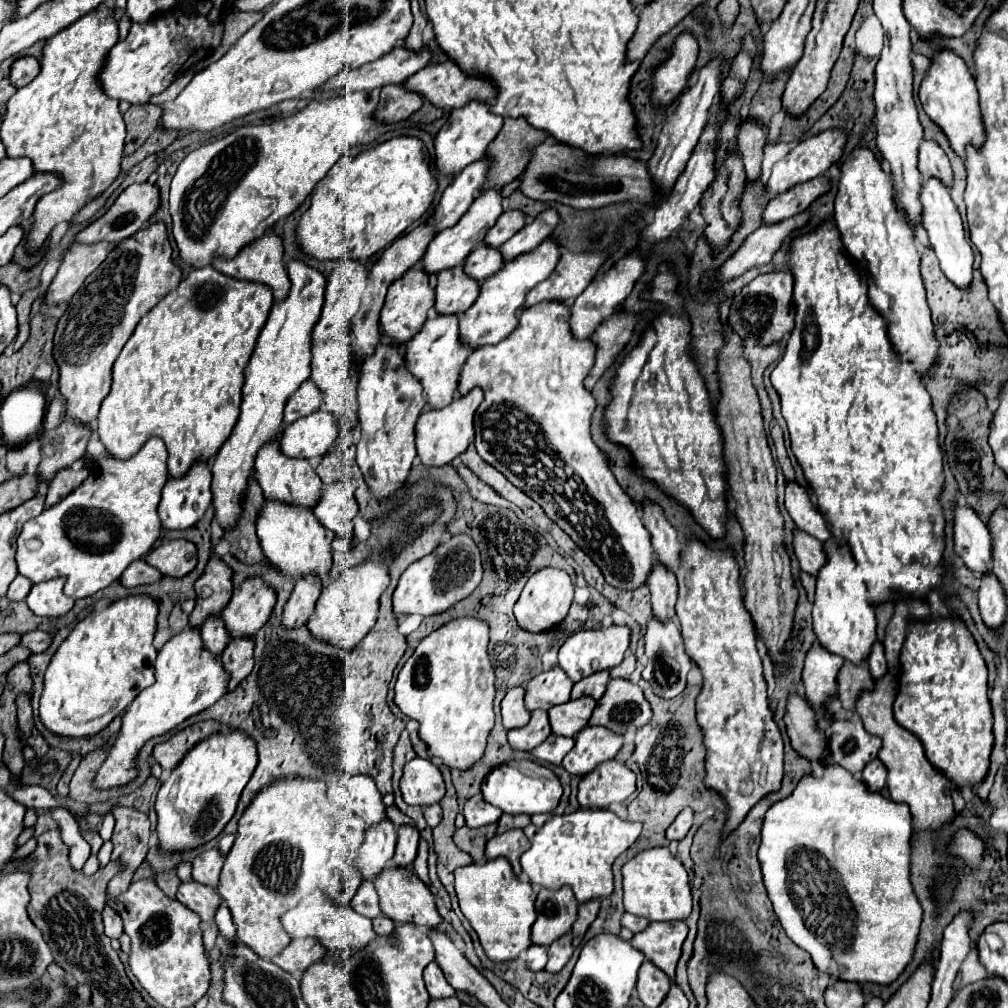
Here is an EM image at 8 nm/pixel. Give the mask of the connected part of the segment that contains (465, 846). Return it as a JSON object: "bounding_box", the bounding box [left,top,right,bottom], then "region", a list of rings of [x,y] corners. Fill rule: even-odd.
{"bounding_box":[454,824,496,862],"region":[[[488,824],[488,826],[482,826],[482,828],[462,826],[454,834],[454,842],[460,850],[468,852],[474,862],[478,862],[478,860],[484,858],[484,846],[494,834],[496,834],[496,824]]]}

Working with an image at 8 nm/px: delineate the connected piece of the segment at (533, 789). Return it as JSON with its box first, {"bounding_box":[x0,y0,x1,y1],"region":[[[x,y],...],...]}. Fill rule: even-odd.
{"bounding_box":[482,760,562,814],"region":[[[510,760],[500,768],[494,768],[482,782],[482,796],[486,802],[498,806],[508,814],[540,814],[552,812],[562,796],[558,776],[532,760]]]}

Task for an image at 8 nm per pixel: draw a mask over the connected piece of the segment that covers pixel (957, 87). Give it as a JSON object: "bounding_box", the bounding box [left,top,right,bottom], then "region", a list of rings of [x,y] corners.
{"bounding_box":[920,50,984,160],"region":[[[942,50],[934,56],[934,62],[930,70],[926,72],[922,86],[920,86],[920,102],[924,112],[930,116],[930,120],[940,126],[940,130],[946,134],[950,148],[966,160],[966,146],[980,148],[984,144],[984,124],[980,116],[978,106],[978,90],[974,84],[974,76],[966,68],[964,60],[958,58],[950,50]]]}

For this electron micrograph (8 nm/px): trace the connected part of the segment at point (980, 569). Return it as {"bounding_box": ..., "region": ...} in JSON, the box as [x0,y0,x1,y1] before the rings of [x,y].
{"bounding_box":[954,502,992,576],"region":[[[964,502],[954,512],[954,550],[964,564],[984,576],[992,570],[992,538],[980,516]]]}

